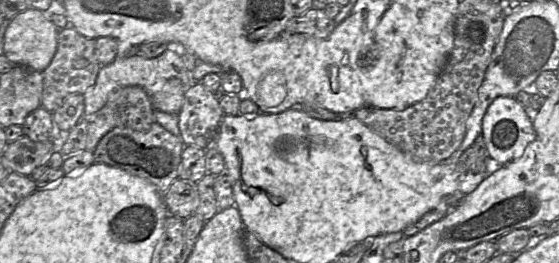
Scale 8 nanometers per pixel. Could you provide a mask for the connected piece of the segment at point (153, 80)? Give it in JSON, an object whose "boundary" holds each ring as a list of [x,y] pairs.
{"boundary":[[[168,43],[168,49],[157,57],[144,58],[137,54],[117,56],[111,63],[100,67],[94,85],[83,94],[84,117],[88,119],[87,151],[93,153],[100,139],[116,127],[116,120],[112,115],[96,114],[118,89],[126,86],[140,86],[151,96],[160,91],[167,80],[177,78],[183,84],[184,91],[186,91],[196,82],[200,82],[205,75],[209,73],[221,75],[225,71],[219,65],[197,61],[196,67],[189,72],[185,68],[182,60],[182,54],[184,54],[185,51],[180,43]]]}

